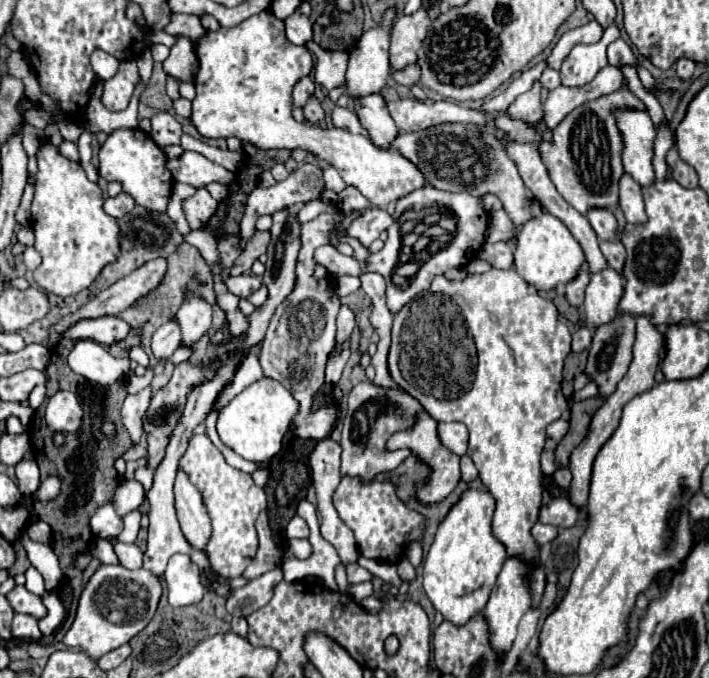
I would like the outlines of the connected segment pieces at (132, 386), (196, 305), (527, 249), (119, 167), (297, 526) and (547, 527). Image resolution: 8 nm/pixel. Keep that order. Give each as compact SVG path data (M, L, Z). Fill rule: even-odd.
M147 368L143 376L135 376L135 374L133 374L133 376L127 380L127 392L129 392L129 394L141 392L145 386L151 384L153 376L155 376L155 368Z
M191 296L183 302L183 306L177 310L177 320L179 320L181 332L183 332L181 346L189 348L189 346L197 344L209 332L211 314L213 314L213 306L209 302L205 302L203 298Z
M541 212L533 216L527 224L523 224L515 248L515 270L527 284L535 286L537 290L549 292L557 284L571 282L577 276L583 262L585 256L579 242L573 238L573 234L559 218L551 216L549 212Z
M115 130L107 136L105 144L99 150L99 176L107 182L119 182L123 192L129 194L137 206L143 206L153 212L165 212L171 192L173 192L173 176L165 168L167 156L165 152L151 140L151 136L143 130Z
M293 516L287 524L287 538L309 538L309 528L301 516Z
M537 522L535 526L533 526L533 536L535 536L535 540L537 540L537 544L549 544L549 542L553 542L555 538L557 538L557 528L555 526L551 526L551 524L541 524L541 522Z

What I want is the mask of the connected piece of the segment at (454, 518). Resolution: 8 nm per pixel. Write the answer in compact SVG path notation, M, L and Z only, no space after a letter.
M465 490L459 502L441 522L429 554L423 562L423 588L433 608L455 626L467 624L477 616L489 598L491 588L505 562L505 546L491 534L495 500L489 492Z

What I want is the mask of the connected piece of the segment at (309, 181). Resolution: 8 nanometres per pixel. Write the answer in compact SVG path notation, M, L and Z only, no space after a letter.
M303 164L303 166L299 166L295 172L289 174L289 178L285 178L283 182L277 182L275 186L269 186L269 188L257 186L257 188L249 194L247 210L245 210L245 216L243 216L243 220L241 220L241 232L239 232L241 248L243 248L245 242L253 236L253 232L255 232L255 220L257 220L261 214L273 214L273 212L277 212L277 210L289 208L289 206L299 204L299 202L317 200L317 198L321 198L321 192L323 192L323 190L325 190L323 172L321 172L321 168L315 166L315 164Z

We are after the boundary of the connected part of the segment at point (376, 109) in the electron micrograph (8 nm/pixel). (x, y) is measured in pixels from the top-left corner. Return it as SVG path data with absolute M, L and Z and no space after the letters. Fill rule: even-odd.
M371 94L361 100L353 100L353 110L359 122L363 124L363 128L369 132L371 142L377 148L391 148L399 130L393 118L389 116L387 104L381 98L381 94Z

